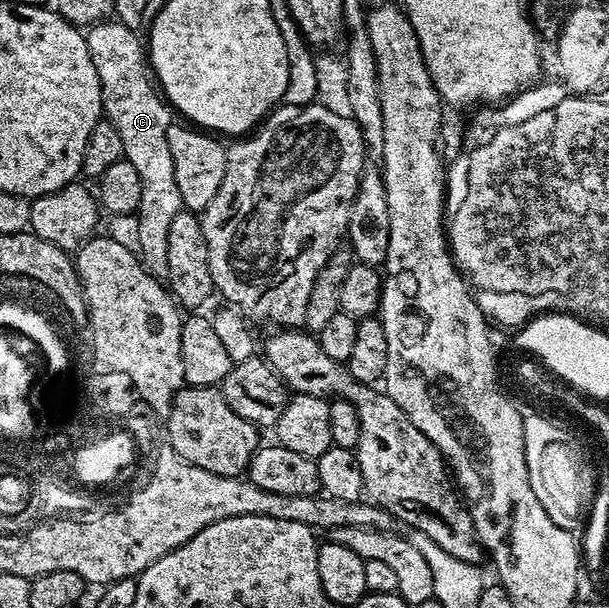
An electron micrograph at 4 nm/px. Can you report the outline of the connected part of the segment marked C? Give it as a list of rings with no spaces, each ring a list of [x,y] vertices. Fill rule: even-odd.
[[[109,18],[87,29],[86,39],[102,94],[103,115],[122,138],[124,159],[138,170],[142,181],[142,198],[134,215],[138,218],[138,253],[140,262],[151,276],[167,277],[166,253],[170,251],[168,235],[174,218],[184,208],[178,182],[174,182],[174,158],[170,154],[168,127],[174,123],[174,112],[161,89],[154,83],[154,73],[146,55],[146,44],[133,29]]]

